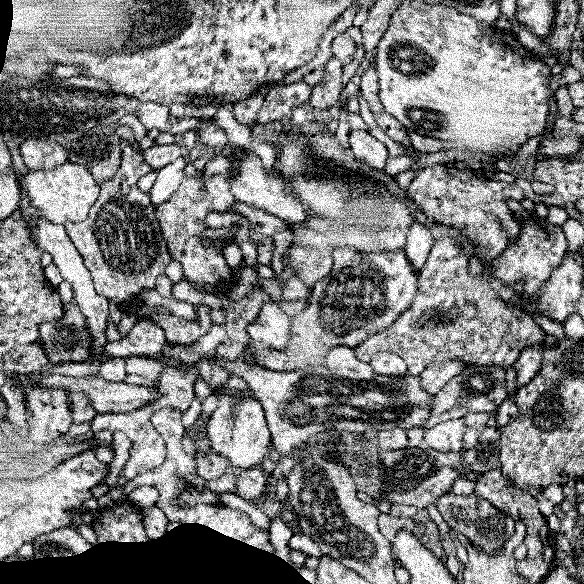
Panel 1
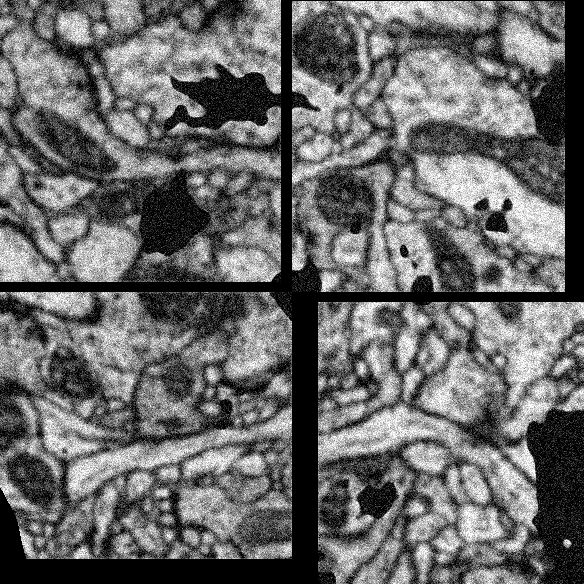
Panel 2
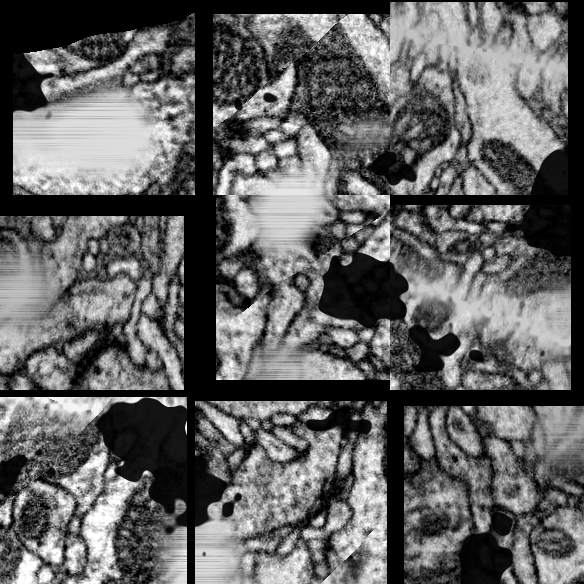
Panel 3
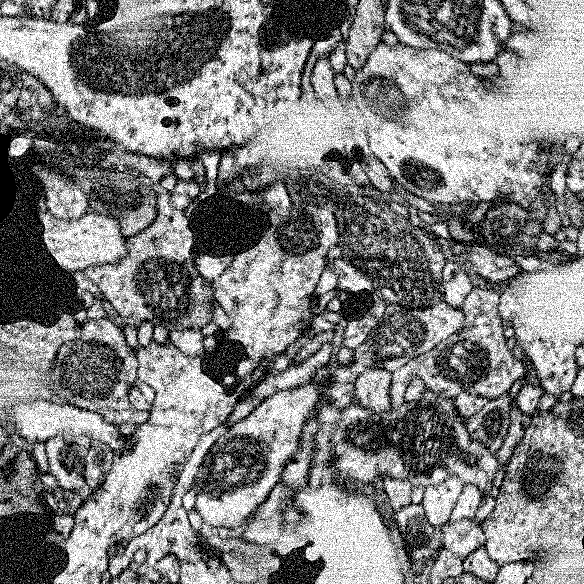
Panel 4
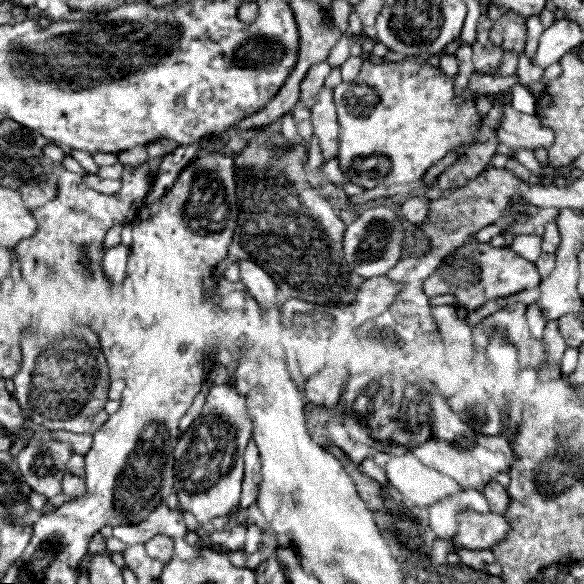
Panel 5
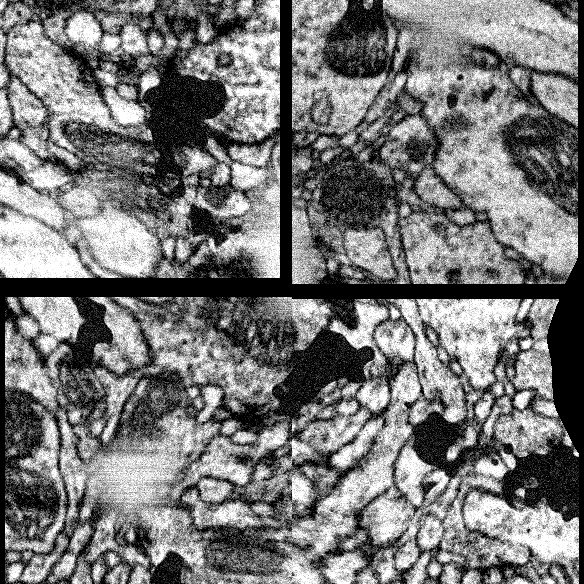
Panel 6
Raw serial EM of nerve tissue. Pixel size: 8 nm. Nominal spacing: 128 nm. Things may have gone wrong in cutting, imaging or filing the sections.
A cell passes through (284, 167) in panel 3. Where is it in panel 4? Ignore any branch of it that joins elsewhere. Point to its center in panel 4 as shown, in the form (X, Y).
(313, 345)

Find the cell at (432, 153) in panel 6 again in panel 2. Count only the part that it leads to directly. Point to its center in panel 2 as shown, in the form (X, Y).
(59, 121)

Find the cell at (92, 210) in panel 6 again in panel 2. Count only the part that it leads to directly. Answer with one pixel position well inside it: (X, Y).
(67, 229)

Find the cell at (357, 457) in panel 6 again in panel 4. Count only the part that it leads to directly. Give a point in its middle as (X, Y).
(457, 285)

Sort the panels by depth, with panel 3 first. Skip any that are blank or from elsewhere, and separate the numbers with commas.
3, 5, 4, 1, 2, 6

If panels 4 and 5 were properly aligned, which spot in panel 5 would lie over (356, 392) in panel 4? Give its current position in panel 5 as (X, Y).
(296, 377)

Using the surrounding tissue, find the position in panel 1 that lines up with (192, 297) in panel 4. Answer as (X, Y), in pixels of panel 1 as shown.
(141, 239)

